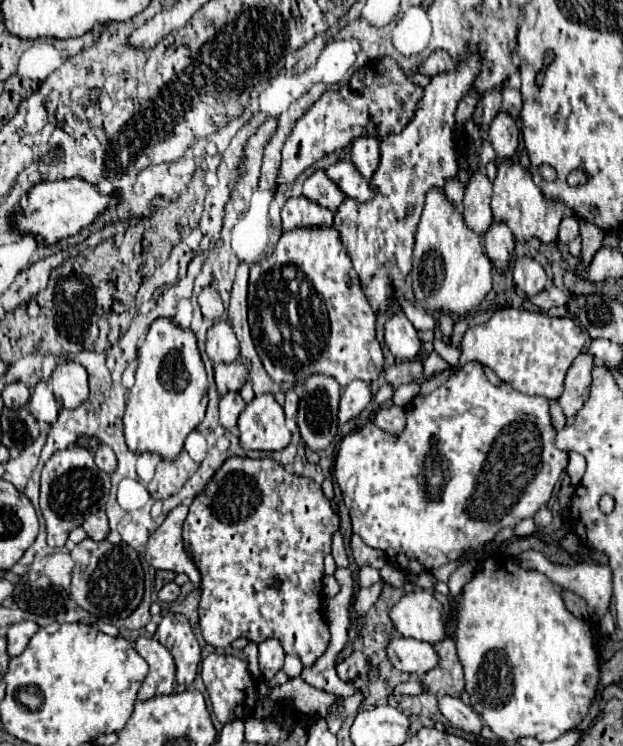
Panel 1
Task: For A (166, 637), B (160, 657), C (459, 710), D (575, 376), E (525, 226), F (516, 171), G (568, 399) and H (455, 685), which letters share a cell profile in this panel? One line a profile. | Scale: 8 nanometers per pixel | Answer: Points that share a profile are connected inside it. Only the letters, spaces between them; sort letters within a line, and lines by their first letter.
A
B
C
D G
E F
H

